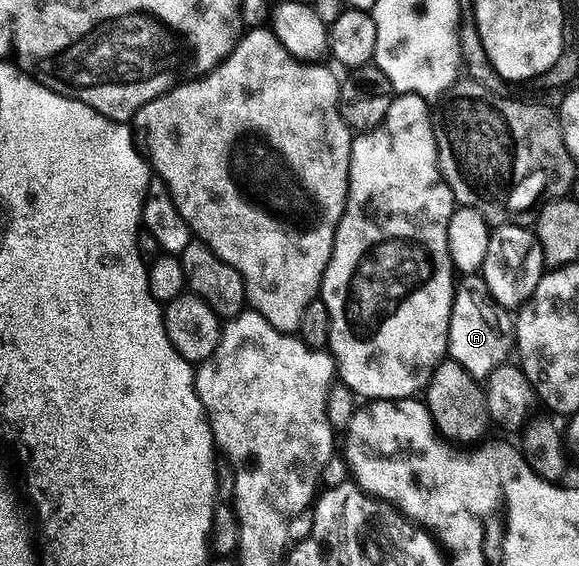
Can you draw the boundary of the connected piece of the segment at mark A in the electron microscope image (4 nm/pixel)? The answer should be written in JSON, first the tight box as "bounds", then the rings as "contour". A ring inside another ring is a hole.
{"bounds":[448,274,515,382],"contour":[[[465,274],[456,281],[453,289],[453,305],[451,306],[451,318],[449,319],[449,351],[448,359],[459,362],[467,374],[471,374],[478,382],[495,370],[495,366],[506,363],[510,359],[515,348],[515,328],[511,323],[511,316],[506,309],[497,304],[495,298],[489,292],[480,274]]]}

